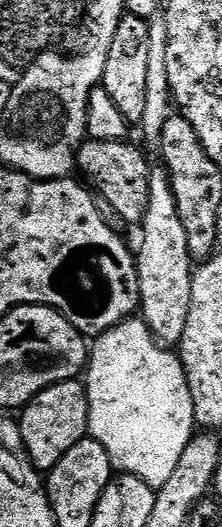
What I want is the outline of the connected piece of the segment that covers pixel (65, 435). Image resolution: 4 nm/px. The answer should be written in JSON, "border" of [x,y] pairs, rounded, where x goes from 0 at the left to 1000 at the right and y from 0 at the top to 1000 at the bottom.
{"border":[[[365,721],[270,725],[180,740],[90,780],[86,839],[131,860],[126,875],[171,894],[216,896],[365,831],[401,824],[401,755],[383,748],[383,727]]]}

